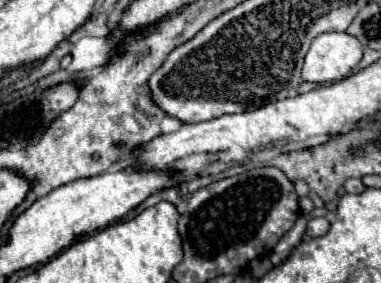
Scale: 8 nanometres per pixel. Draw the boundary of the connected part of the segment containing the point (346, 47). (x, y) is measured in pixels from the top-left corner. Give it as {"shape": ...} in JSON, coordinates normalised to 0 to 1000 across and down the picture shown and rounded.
{"shape":[[[845,117],[798,201],[793,279],[824,293],[866,293],[913,272],[950,208],[950,152],[913,117]]]}

